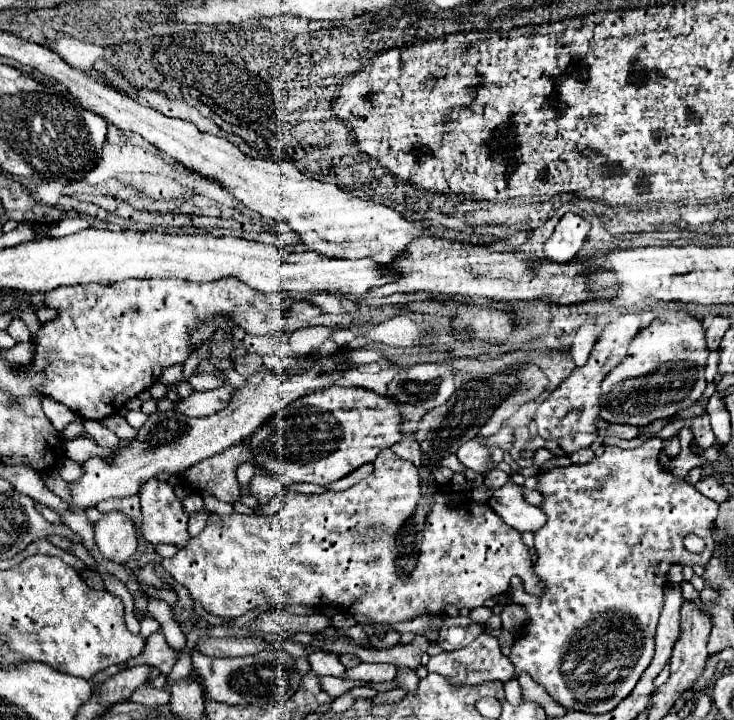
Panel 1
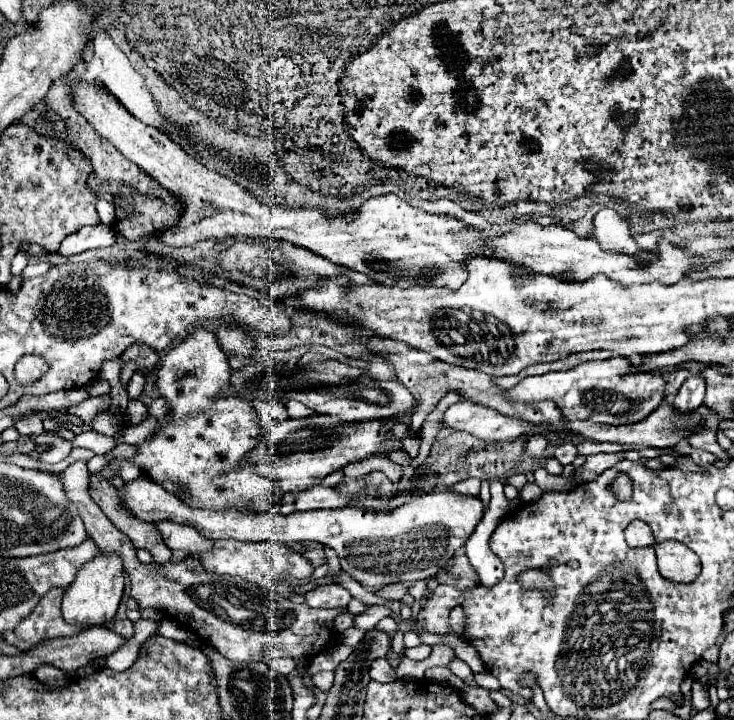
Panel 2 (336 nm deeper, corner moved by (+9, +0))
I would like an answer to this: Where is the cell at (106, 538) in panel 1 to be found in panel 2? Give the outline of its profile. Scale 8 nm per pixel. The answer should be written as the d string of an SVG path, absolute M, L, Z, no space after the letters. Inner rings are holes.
M100 554L92 558L82 570L76 574L74 582L66 588L62 600L62 616L66 622L80 624L84 628L106 624L114 618L124 592L124 574L122 574L122 560L114 554Z

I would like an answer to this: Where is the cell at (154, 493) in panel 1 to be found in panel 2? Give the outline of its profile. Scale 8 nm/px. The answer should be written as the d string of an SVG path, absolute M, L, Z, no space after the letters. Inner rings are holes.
M158 522L156 528L160 530L164 544L170 550L180 550L190 554L202 554L206 550L210 550L214 546L214 540L204 538L202 534L198 534L198 530L184 526L184 524L176 524L176 522Z

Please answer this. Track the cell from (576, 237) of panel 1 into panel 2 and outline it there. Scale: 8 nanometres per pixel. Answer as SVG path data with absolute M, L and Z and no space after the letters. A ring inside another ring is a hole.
M604 208L596 214L592 238L598 240L598 244L606 252L634 254L634 258L638 258L638 262L642 262L642 250L634 242L626 218L612 208Z

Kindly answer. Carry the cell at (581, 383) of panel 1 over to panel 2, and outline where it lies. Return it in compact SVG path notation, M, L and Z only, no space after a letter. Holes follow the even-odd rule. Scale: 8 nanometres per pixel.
M562 444L562 446L556 448L554 456L556 456L556 460L558 460L562 466L566 466L566 464L572 464L572 462L574 462L574 458L578 456L578 450L576 450L576 446L572 446L572 444Z

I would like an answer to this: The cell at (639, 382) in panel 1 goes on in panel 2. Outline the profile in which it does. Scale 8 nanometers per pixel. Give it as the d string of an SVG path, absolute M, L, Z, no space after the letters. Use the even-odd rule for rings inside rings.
M610 358L600 362L584 362L566 372L550 372L544 376L528 376L512 390L508 398L512 402L542 402L554 400L568 420L590 420L596 424L634 424L654 412L664 400L664 378L656 372L628 374L628 358Z

